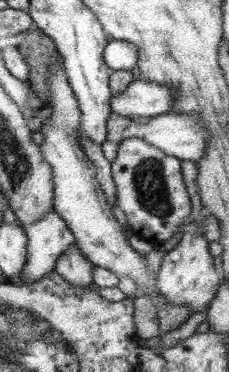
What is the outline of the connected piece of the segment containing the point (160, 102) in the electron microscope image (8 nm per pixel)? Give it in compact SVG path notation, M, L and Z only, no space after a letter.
M138 78L134 80L120 95L114 95L111 99L111 113L119 113L123 116L139 115L140 117L156 117L164 113L172 112L173 90L166 84L148 81Z

